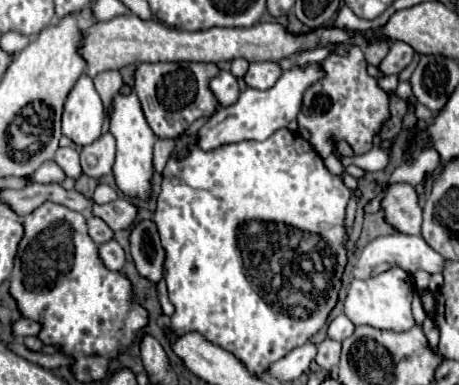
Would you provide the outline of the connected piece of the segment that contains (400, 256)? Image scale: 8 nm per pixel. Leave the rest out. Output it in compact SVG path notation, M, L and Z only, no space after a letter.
M393 233L393 235L387 235L387 237L377 237L373 239L369 245L363 247L359 259L357 259L357 265L355 265L355 279L367 279L367 277L375 277L379 273L385 273L387 269L393 269L393 267L399 267L399 269L405 269L407 273L415 273L417 269L423 269L423 271L429 271L429 273L437 273L441 271L443 267L443 257L439 253L435 253L425 241L421 235L403 235L403 233Z

